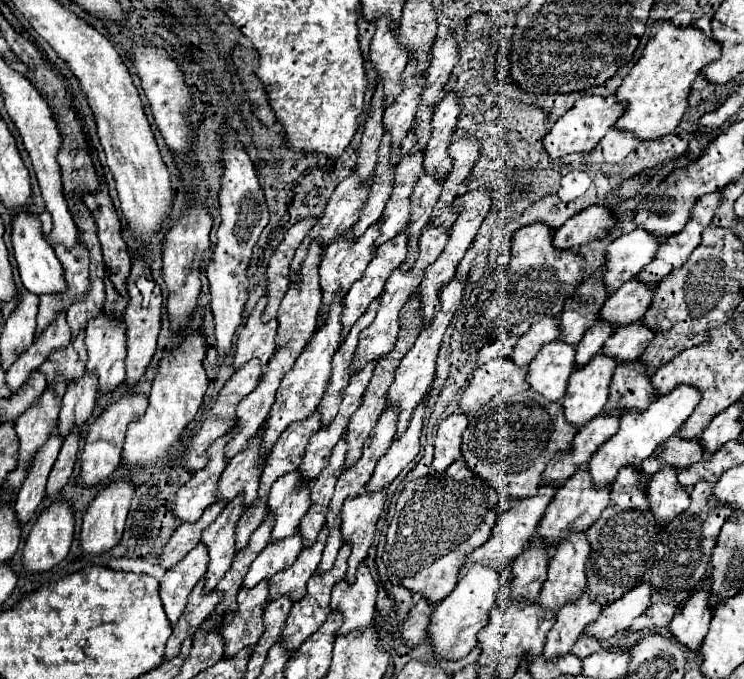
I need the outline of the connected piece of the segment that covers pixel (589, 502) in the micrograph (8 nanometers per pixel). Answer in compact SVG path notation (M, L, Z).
M583 466L579 472L575 472L575 476L571 476L571 480L567 480L567 484L563 484L563 488L557 488L557 494L545 512L537 534L551 546L555 546L563 536L567 536L567 532L589 528L601 516L603 508L607 508L609 488L611 484L607 484L607 488L595 488L595 484L591 484L591 474L587 472L587 466Z

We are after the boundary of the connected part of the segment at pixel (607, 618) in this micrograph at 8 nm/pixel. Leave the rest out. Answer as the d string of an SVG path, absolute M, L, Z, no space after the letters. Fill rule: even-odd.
M649 582L629 590L623 598L607 604L601 616L585 628L585 634L595 638L611 638L615 632L627 630L635 618L639 618L651 606L653 586Z

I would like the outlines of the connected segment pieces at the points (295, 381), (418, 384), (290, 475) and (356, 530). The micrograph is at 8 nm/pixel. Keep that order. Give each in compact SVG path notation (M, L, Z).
M337 292L333 302L329 304L329 310L323 318L323 324L317 326L317 330L313 332L311 340L307 342L307 348L303 350L303 354L299 356L299 360L295 362L295 366L291 368L291 372L287 372L287 376L283 376L281 386L277 390L277 398L275 404L269 412L267 424L265 424L265 436L261 442L263 454L267 450L271 450L271 446L277 442L277 438L281 436L281 432L295 420L303 420L307 418L321 402L323 392L327 390L327 380L331 378L331 360L341 344L341 334L343 334L343 324L341 324L341 312L343 312L343 292Z
M455 274L453 280L449 280L441 292L441 306L439 310L435 312L433 320L429 326L425 326L421 332L419 332L419 338L417 342L413 344L413 348L403 356L397 372L395 372L395 384L391 384L389 388L389 404L391 406L397 406L401 412L399 412L399 418L397 418L397 436L401 436L411 420L411 414L413 410L417 408L417 404L421 402L421 398L429 392L431 388L431 382L435 380L435 360L437 360L437 354L439 354L439 348L441 348L441 342L443 342L443 336L445 336L445 330L455 314L455 310L461 306L461 300L463 300L463 292L467 288L467 278L469 274Z
M293 470L279 476L279 480L271 486L267 504L275 514L273 540L291 536L297 530L311 504L311 484L315 484L315 480L305 482L301 470Z
M367 488L347 500L347 504L343 504L341 510L341 532L343 532L343 540L351 542L353 550L349 556L349 568L347 568L347 580L355 580L355 572L361 560L365 560L369 546L373 544L373 536L375 536L375 526L379 520L379 514L385 506L387 500L387 492L367 492Z

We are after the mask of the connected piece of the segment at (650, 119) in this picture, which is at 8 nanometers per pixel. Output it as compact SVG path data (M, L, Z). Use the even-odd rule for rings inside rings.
M669 20L659 24L657 34L649 38L641 58L619 86L617 100L627 100L627 110L615 126L633 132L641 140L655 140L671 134L687 112L693 80L699 76L703 66L719 60L719 56L721 44L713 38L707 38L703 30L695 26L675 26Z

